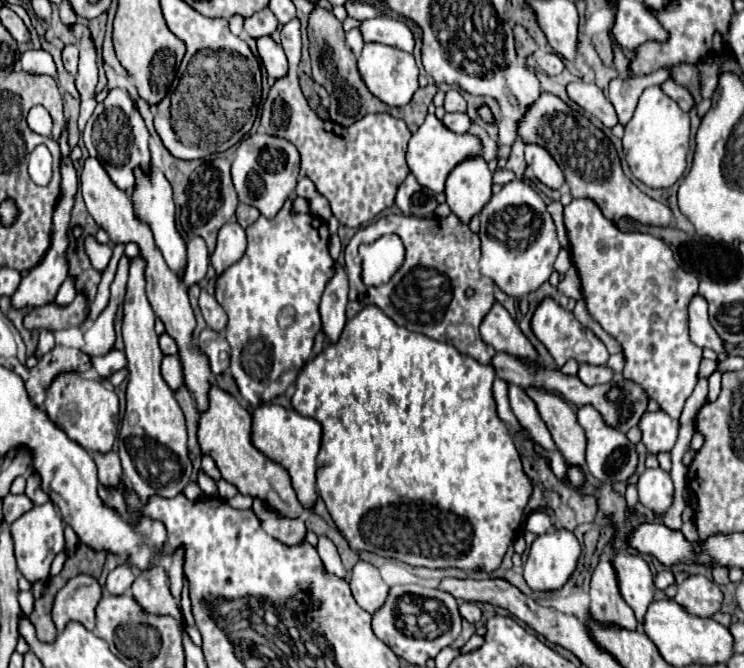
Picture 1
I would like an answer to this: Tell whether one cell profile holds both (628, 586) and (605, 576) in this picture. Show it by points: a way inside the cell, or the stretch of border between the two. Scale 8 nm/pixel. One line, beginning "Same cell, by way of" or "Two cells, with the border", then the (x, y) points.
Two cells, with the border (611, 554), (611, 564), (615, 569), (619, 594), (633, 609), (640, 627)

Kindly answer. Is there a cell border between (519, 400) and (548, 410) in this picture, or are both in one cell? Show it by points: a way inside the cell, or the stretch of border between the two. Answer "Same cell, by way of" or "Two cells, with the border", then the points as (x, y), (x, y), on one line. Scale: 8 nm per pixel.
Two cells, with the border (525, 389), (527, 396), (535, 402), (537, 412), (539, 412), (541, 420), (547, 425), (558, 449)

